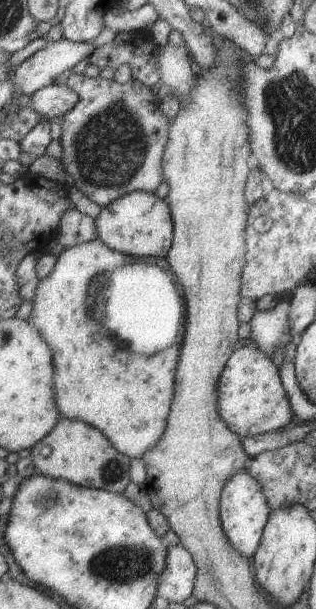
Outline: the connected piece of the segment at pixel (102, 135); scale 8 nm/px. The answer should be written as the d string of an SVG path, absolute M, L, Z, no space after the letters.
M71 69L62 72L53 83L70 86L78 94L75 106L64 114L59 139L63 151L61 161L71 175L72 183L100 207L135 191L149 191L157 197L167 198L170 188L162 160L169 142L170 120L161 112L159 104L154 102L152 88L135 76L131 81L119 84L113 79L75 74Z

